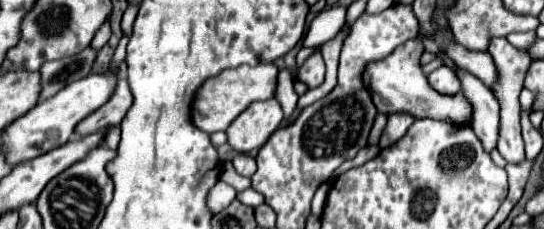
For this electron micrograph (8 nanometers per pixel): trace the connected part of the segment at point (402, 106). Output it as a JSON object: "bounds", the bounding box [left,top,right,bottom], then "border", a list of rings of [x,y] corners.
{"bounds":[363,40,473,124],"border":[[[407,40],[403,46],[399,46],[393,54],[389,54],[385,60],[369,64],[363,76],[363,82],[367,90],[371,88],[373,102],[381,114],[395,114],[405,112],[415,118],[433,118],[433,120],[445,120],[453,124],[469,124],[473,120],[473,108],[469,108],[469,100],[465,100],[463,92],[455,96],[445,96],[433,90],[421,70],[421,58],[423,48],[419,48],[417,40]]]}

